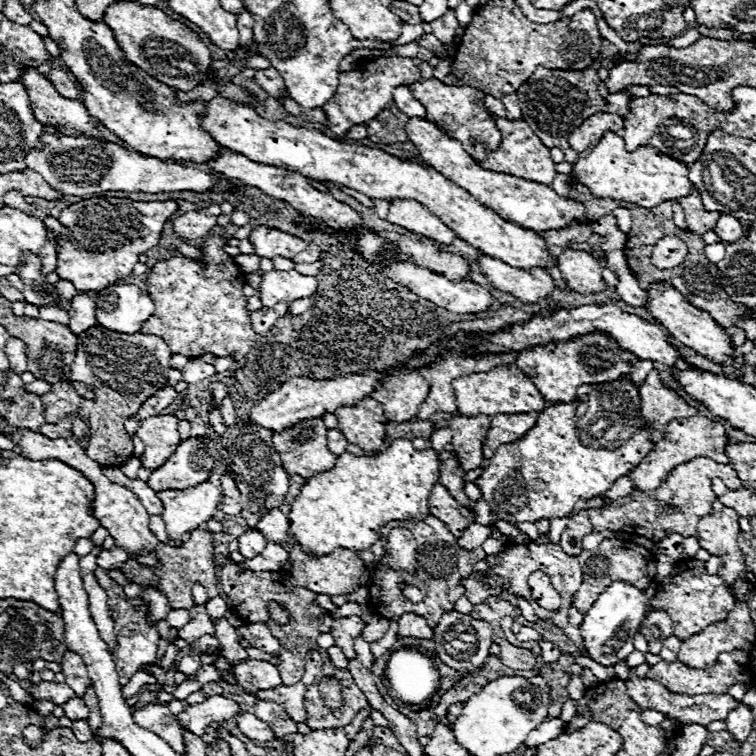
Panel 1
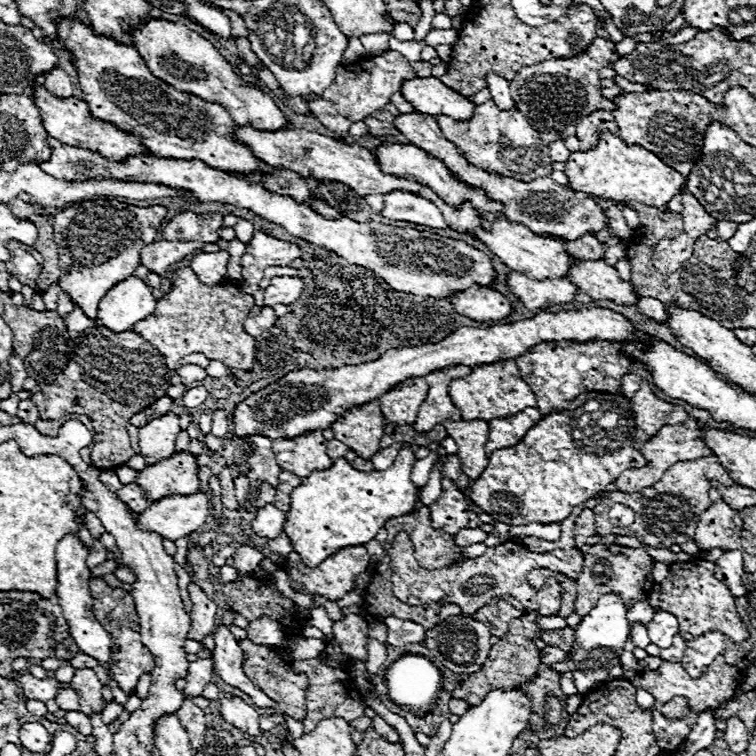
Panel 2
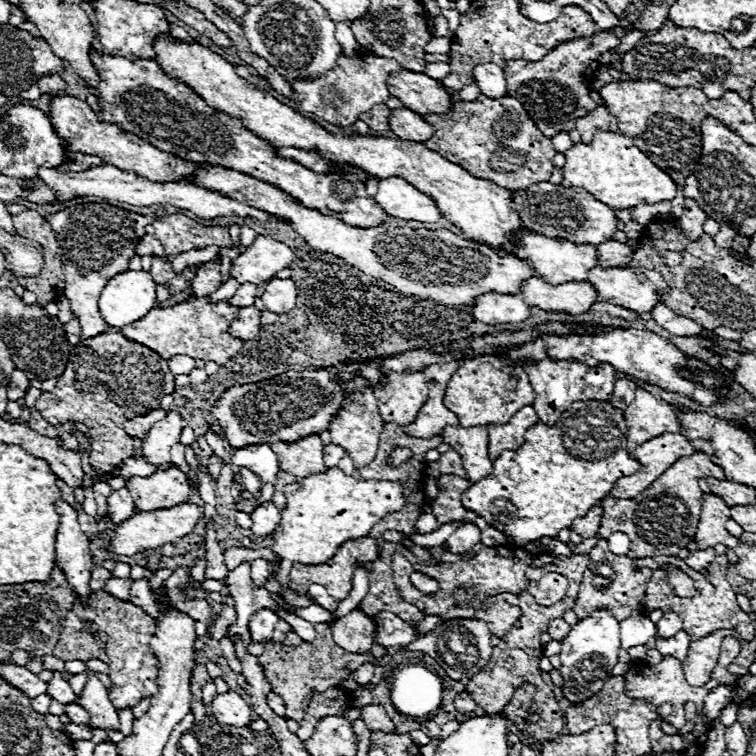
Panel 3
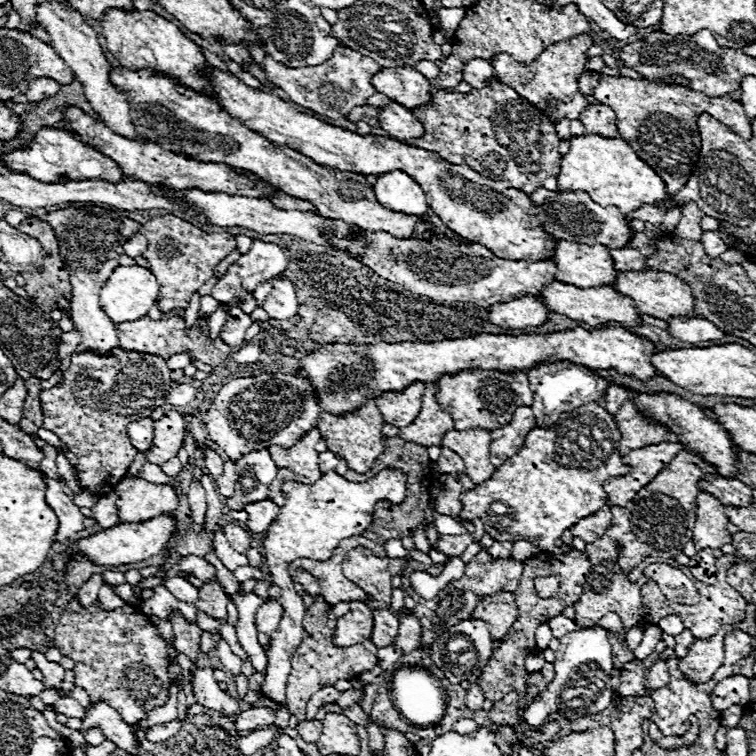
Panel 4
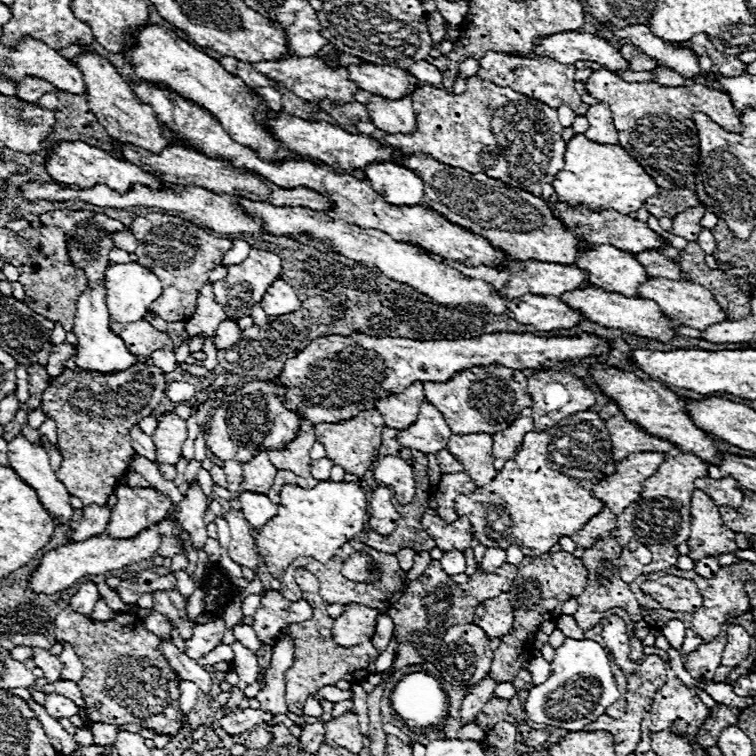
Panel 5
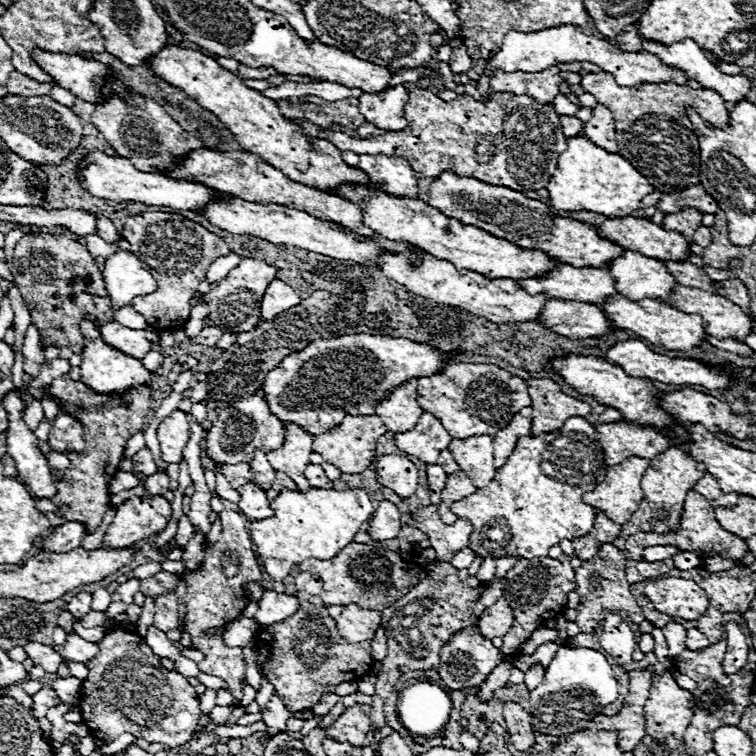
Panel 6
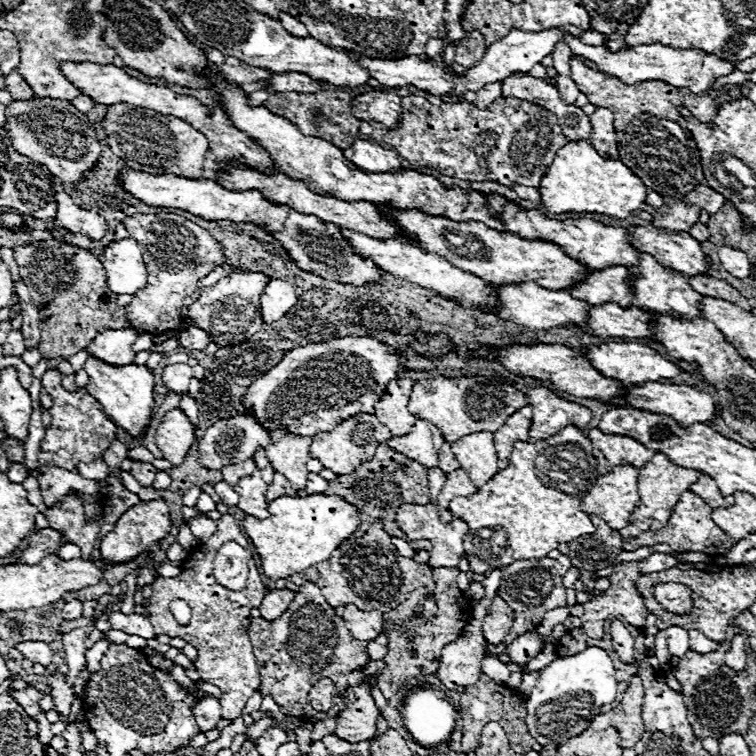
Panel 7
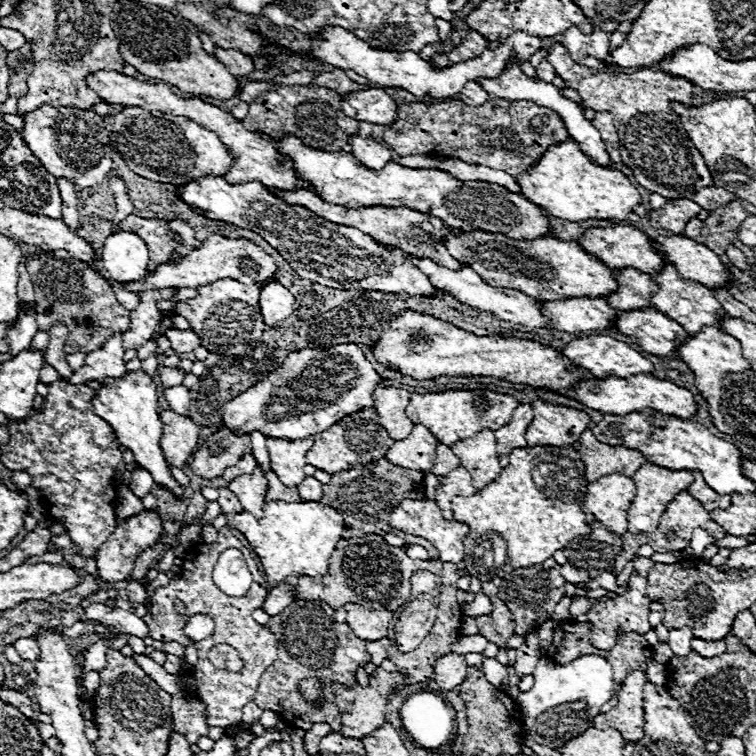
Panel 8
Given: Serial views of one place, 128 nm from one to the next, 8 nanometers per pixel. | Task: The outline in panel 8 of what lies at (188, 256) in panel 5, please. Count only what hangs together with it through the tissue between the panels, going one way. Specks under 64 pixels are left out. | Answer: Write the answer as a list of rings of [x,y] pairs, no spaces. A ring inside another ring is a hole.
[[[130,214],[120,224],[120,230],[130,230],[144,238],[150,252],[148,274],[154,272],[162,262],[184,258],[186,254],[190,254],[190,250],[196,250],[200,246],[200,242],[194,238],[196,236],[194,228],[190,228],[180,218],[154,220]],[[160,288],[160,290],[144,290],[138,292],[140,304],[130,310],[130,330],[122,334],[126,350],[140,348],[146,340],[152,338],[154,328],[162,322],[162,312],[158,310],[158,300],[172,300],[176,288]]]

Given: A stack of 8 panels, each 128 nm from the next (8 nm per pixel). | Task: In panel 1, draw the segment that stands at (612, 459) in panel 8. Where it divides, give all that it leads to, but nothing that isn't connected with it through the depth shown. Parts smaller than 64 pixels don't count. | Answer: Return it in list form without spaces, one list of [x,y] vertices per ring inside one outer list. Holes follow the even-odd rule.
[[[652,370],[640,386],[642,416],[652,424],[668,424],[672,418],[688,418],[696,414],[696,408],[670,390],[658,370]]]

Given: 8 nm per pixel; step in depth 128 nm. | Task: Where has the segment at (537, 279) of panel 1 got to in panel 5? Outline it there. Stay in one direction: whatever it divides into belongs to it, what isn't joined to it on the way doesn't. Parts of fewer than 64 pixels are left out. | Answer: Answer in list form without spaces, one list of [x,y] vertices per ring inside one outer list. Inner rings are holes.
[[[578,288],[578,290],[570,290],[564,292],[560,296],[562,302],[566,302],[568,306],[574,306],[574,310],[582,312],[582,316],[594,324],[606,326],[606,328],[620,328],[628,334],[634,336],[646,336],[650,340],[660,340],[660,342],[670,342],[674,338],[672,332],[672,324],[662,316],[662,312],[658,310],[658,304],[652,300],[644,300],[644,298],[630,298],[624,296],[620,292],[606,292],[602,288]]]

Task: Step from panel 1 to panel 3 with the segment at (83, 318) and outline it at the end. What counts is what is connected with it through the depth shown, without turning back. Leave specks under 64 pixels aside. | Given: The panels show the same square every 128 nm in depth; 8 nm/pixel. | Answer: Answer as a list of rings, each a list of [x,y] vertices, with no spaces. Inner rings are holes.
[[[72,318],[68,324],[64,324],[64,330],[66,330],[66,338],[72,346],[76,346],[80,342],[80,322],[76,318]]]

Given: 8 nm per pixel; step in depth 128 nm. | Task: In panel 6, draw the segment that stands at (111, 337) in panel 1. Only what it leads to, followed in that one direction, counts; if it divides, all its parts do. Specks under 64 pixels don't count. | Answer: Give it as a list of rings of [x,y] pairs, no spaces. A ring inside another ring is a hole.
[[[62,376],[50,384],[48,394],[58,402],[58,406],[64,412],[74,414],[74,418],[78,418],[78,422],[82,422],[84,428],[84,450],[66,454],[70,458],[70,466],[64,470],[64,480],[56,484],[58,494],[52,498],[52,502],[60,506],[70,504],[70,508],[58,512],[66,520],[84,522],[88,534],[92,534],[100,526],[102,516],[108,510],[110,504],[108,486],[114,474],[118,472],[118,464],[124,458],[126,444],[144,426],[144,418],[152,410],[152,386],[126,390],[126,394],[122,396],[114,396],[114,394],[104,396],[104,394],[96,394],[94,390],[90,390],[90,386],[82,382],[74,382],[70,376]],[[88,406],[96,406],[96,408],[88,408]]]

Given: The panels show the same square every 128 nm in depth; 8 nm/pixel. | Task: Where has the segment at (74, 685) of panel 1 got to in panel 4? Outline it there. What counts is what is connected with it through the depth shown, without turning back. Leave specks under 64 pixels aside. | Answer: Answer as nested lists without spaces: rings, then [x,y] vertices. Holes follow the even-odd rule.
[[[98,700],[98,702],[90,702],[90,708],[88,708],[88,714],[86,718],[82,720],[82,730],[88,730],[88,728],[102,728],[102,734],[112,740],[118,748],[126,750],[126,752],[134,752],[136,748],[136,742],[134,742],[134,732],[132,728],[120,718],[120,714],[116,710],[112,710],[106,702]]]

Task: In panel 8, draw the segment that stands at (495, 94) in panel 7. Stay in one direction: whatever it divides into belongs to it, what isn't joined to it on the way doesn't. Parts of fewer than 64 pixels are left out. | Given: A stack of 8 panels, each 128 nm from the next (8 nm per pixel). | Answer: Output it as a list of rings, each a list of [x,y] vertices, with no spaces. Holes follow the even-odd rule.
[[[468,82],[468,84],[464,86],[464,90],[458,94],[458,100],[466,102],[466,104],[470,104],[470,106],[482,106],[482,102],[488,100],[488,92],[486,92],[480,84]]]

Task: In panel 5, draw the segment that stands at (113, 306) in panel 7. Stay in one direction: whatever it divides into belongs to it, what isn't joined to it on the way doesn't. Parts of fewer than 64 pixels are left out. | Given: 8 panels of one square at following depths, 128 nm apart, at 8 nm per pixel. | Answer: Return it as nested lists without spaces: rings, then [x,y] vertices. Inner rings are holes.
[[[40,226],[18,232],[24,240],[30,240],[34,244],[32,252],[32,270],[18,270],[20,272],[20,284],[26,292],[28,302],[34,302],[30,306],[34,312],[46,316],[52,322],[60,322],[66,330],[72,330],[74,326],[74,314],[76,314],[76,300],[82,294],[86,286],[86,276],[82,270],[74,268],[68,252],[66,252],[66,236],[56,226]]]

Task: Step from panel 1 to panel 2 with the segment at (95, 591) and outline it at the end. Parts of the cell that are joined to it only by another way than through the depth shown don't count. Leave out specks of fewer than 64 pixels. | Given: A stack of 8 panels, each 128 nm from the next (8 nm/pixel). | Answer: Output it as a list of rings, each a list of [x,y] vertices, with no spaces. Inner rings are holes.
[[[94,540],[94,546],[90,548],[90,554],[88,554],[88,562],[86,562],[86,566],[88,566],[88,568],[94,568],[94,566],[102,564],[102,562],[106,560],[106,554],[108,554],[108,550],[102,546],[102,542],[100,542],[100,540]]]

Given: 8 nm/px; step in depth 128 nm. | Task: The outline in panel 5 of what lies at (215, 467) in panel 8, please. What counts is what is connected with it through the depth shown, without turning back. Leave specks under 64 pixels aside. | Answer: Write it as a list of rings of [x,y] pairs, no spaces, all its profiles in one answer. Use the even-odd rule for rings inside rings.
[[[250,380],[244,382],[236,392],[226,394],[208,420],[208,430],[204,436],[206,446],[212,450],[212,454],[224,462],[246,462],[254,458],[258,450],[278,450],[278,446],[286,446],[286,442],[290,442],[294,434],[298,434],[298,422],[304,420],[302,414],[284,406],[286,390],[288,388],[276,384],[274,380]]]

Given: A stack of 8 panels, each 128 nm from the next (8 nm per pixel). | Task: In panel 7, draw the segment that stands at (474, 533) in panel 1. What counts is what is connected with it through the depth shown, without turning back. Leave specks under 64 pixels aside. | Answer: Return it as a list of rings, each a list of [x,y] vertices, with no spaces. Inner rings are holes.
[[[402,504],[398,508],[398,514],[396,514],[396,520],[398,520],[398,526],[406,532],[406,536],[410,540],[430,540],[432,542],[432,552],[430,552],[430,566],[434,568],[440,568],[440,566],[456,566],[458,560],[464,556],[464,536],[468,534],[468,526],[466,522],[460,522],[458,518],[450,524],[444,524],[438,516],[438,508],[436,504]]]

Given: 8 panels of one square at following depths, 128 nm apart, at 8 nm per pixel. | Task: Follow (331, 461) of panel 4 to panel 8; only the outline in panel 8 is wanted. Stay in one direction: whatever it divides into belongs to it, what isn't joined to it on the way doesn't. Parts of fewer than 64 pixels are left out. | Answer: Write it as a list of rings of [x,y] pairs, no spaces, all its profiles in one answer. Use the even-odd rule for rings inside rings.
[[[308,476],[300,486],[300,496],[302,500],[320,500],[322,498],[322,482],[318,482],[314,476]]]

